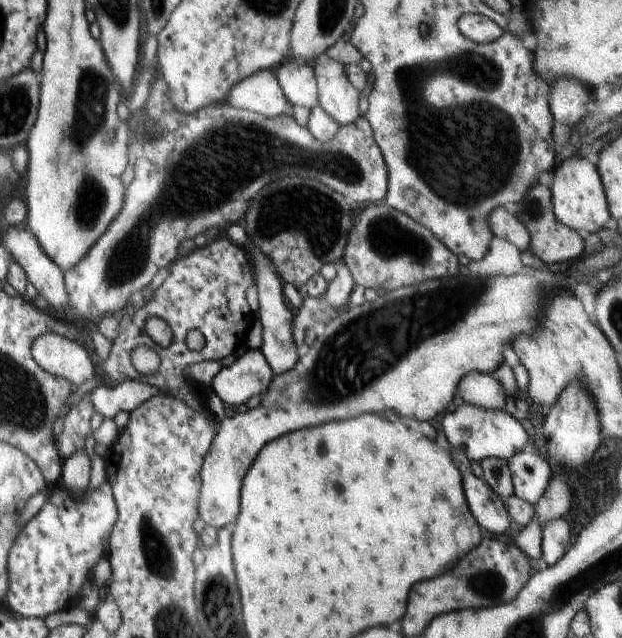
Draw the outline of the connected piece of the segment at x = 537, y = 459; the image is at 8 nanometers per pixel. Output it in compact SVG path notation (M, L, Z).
M537 447L526 448L508 459L513 480L513 493L531 505L541 501L551 479L548 457L541 455Z

